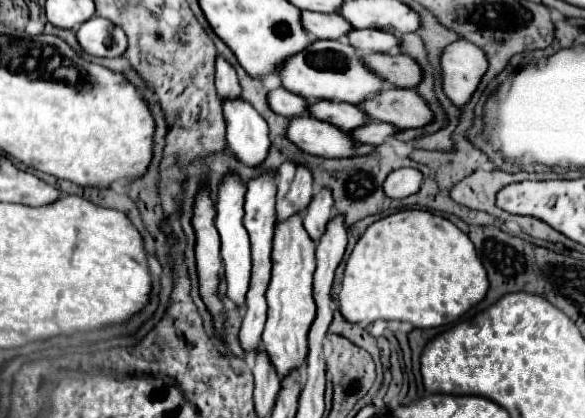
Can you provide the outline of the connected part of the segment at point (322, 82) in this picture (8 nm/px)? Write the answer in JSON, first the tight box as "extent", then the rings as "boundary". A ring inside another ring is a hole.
{"extent":[279,38,385,106],"boundary":[[[317,38],[307,50],[293,56],[279,68],[283,88],[303,96],[309,102],[315,100],[339,100],[355,106],[363,106],[365,100],[377,96],[385,88],[385,80],[377,76],[361,58],[361,54],[347,42]]]}

